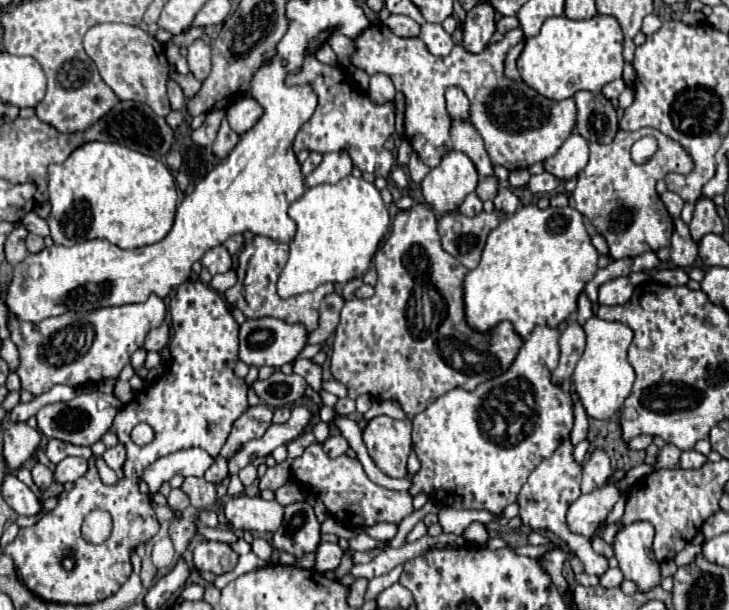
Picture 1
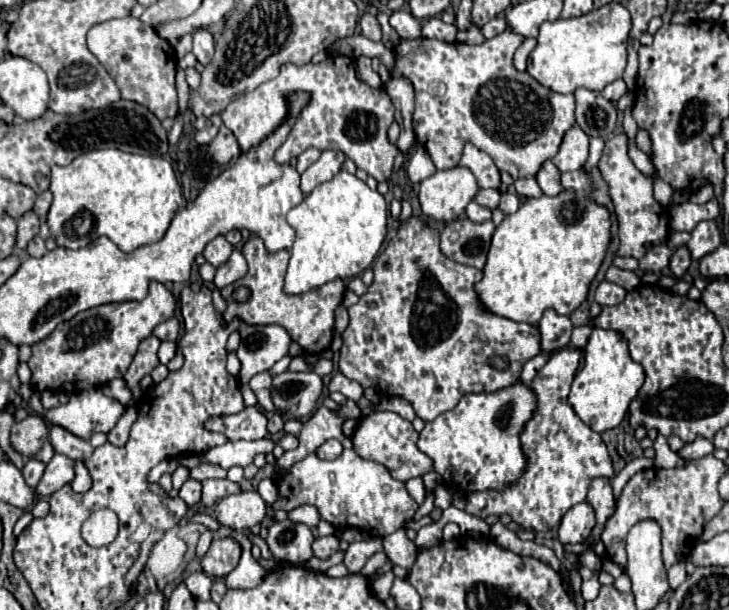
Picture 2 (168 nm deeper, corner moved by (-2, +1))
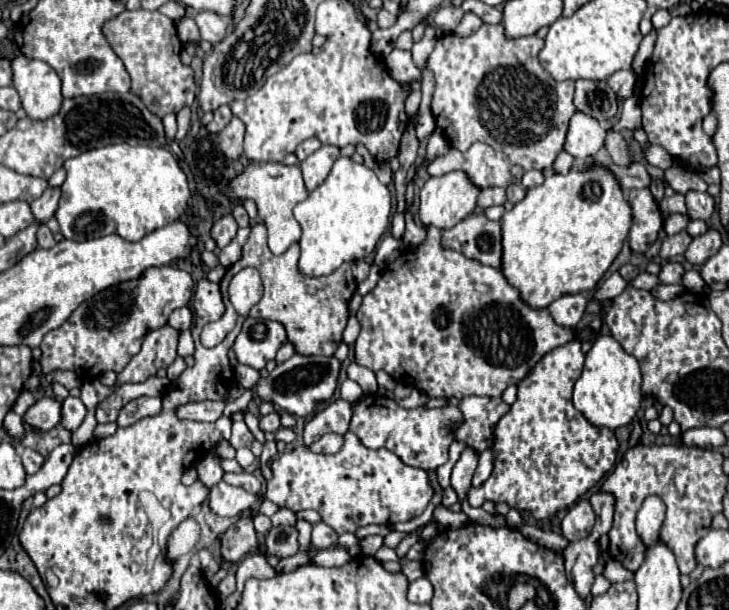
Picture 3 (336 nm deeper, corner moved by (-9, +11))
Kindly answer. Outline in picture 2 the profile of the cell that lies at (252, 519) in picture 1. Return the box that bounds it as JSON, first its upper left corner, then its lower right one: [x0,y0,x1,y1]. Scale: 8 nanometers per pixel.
[216,492,266,530]

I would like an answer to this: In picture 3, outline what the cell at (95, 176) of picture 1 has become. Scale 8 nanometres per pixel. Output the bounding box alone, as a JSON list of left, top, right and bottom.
[55,144,191,240]

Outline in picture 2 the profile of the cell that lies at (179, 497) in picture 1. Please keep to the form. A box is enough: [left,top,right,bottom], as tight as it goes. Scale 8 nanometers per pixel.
[180,478,202,506]

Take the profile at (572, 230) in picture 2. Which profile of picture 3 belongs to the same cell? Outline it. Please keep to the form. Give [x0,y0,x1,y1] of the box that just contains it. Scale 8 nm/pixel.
[499,164,629,310]

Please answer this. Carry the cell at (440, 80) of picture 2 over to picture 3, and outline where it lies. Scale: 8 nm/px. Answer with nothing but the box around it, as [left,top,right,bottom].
[427,24,577,170]

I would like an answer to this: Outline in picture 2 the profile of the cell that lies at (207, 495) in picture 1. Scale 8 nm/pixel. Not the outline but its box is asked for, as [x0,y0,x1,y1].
[202,480,240,506]

